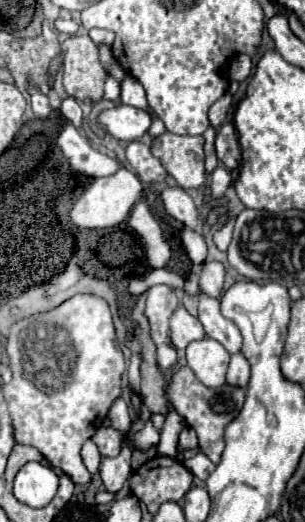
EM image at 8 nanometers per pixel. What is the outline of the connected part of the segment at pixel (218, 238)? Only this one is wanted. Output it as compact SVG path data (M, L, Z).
M229 218L217 232L215 232L215 236L213 236L213 240L215 240L215 244L217 244L217 248L221 248L221 250L227 250L227 246L229 246L229 242L231 242L231 232L233 232L233 218Z

